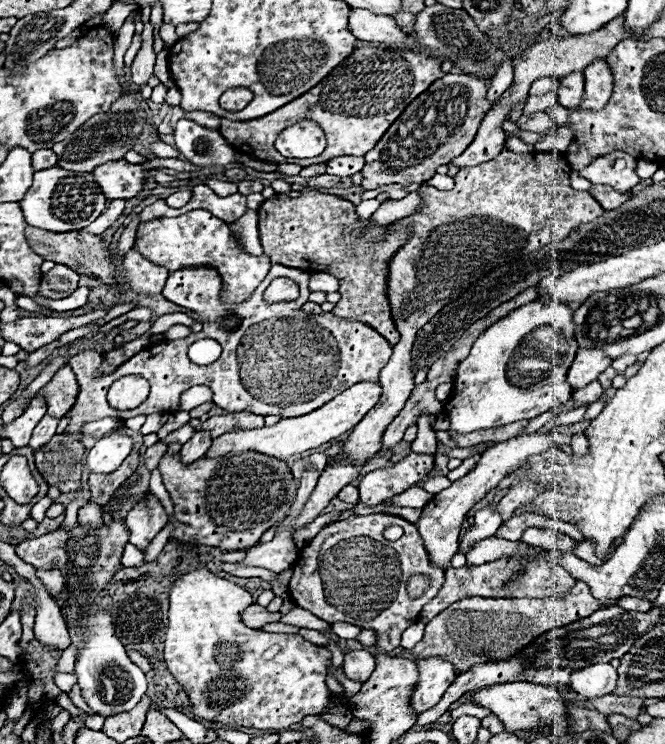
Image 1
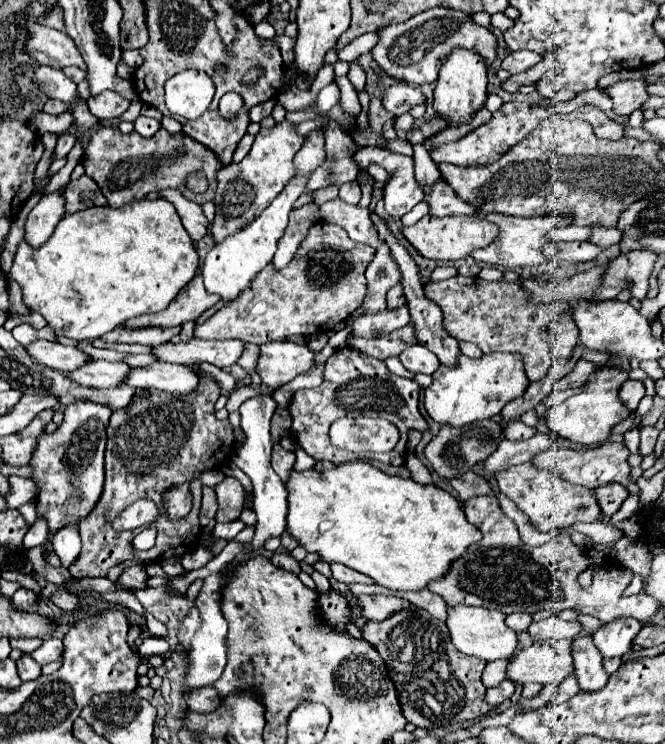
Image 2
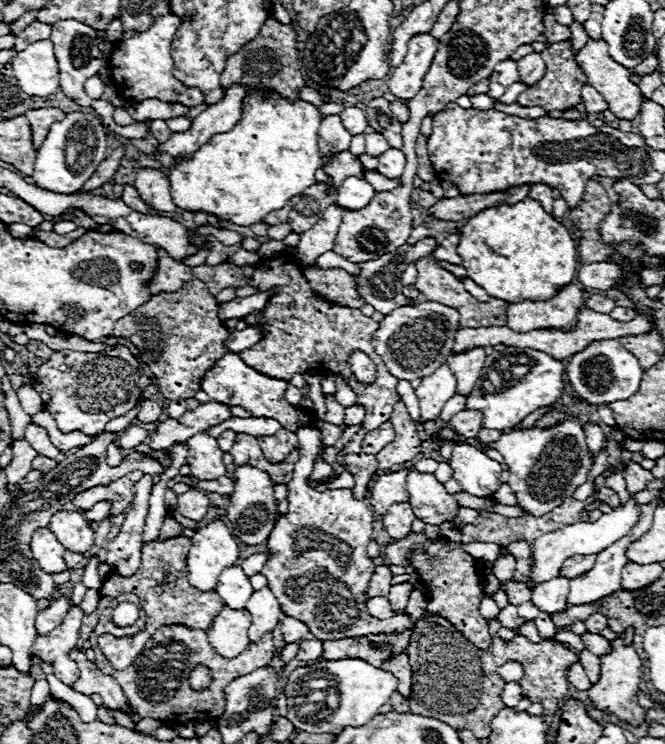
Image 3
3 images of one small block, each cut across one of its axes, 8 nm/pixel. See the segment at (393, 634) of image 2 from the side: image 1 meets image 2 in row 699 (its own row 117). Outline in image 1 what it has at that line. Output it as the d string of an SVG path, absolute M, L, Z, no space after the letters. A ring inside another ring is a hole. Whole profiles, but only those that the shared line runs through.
M444 74L442 78L432 82L424 94L420 94L416 100L412 100L404 108L404 112L388 128L384 138L380 138L380 142L364 156L366 158L366 166L362 168L364 190L374 190L380 186L402 184L402 182L404 184L424 184L426 180L430 180L436 174L438 166L444 166L452 158L462 154L466 150L468 142L472 142L472 138L476 136L480 122L492 108L492 104L486 100L488 86L490 86L490 82L484 82L480 78L468 78L466 74Z

